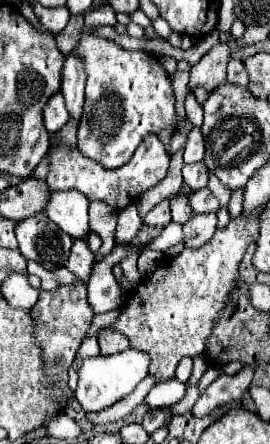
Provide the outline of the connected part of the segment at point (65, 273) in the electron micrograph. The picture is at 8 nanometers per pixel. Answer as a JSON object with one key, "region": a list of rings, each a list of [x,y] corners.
{"region":[[[65,266],[57,268],[54,272],[54,277],[63,285],[73,284],[74,282],[80,282],[81,280],[72,272],[70,272]]]}

